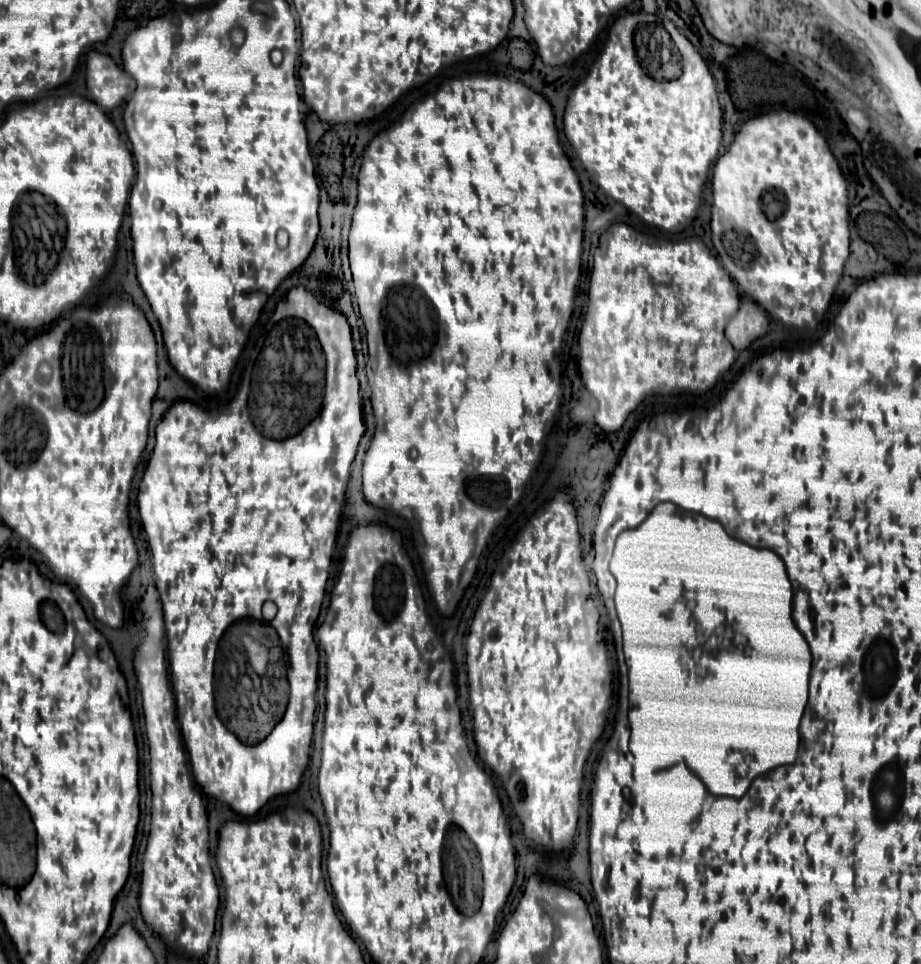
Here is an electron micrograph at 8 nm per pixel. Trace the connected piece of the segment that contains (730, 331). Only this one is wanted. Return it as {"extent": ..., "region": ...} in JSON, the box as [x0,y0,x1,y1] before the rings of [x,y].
{"extent":[726,298,768,350],"region":[[[744,298],[740,310],[726,326],[726,338],[734,346],[734,350],[746,350],[754,340],[762,338],[768,332],[768,316],[766,312],[752,300]]]}

